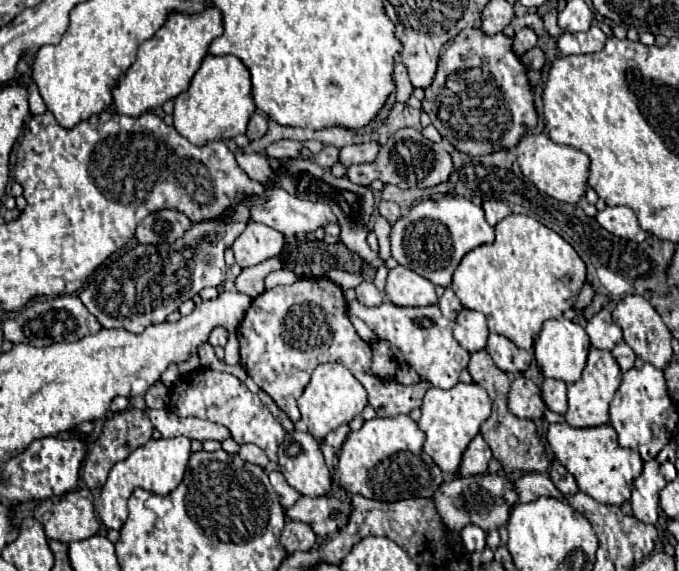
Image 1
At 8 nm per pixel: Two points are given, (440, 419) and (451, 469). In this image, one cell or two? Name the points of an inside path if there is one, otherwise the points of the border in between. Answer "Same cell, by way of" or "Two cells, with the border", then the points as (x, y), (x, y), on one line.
Same cell, by way of (453, 460)

